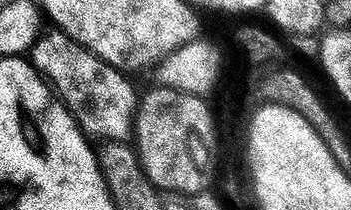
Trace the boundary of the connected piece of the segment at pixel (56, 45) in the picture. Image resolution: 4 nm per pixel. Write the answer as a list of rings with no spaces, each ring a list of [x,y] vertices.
[[[48,32],[34,42],[33,64],[36,70],[46,78],[52,90],[64,99],[68,109],[84,113],[87,105],[79,104],[82,101],[90,101],[91,110],[97,114],[96,127],[100,138],[107,137],[105,139],[108,142],[130,142],[135,133],[137,118],[137,93],[135,97],[134,87],[127,82],[130,80],[112,65],[106,65],[94,53],[71,40],[66,33],[54,32]]]

